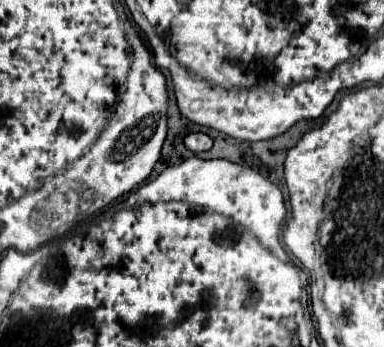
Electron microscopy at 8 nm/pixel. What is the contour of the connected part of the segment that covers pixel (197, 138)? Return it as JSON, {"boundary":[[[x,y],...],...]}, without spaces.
{"boundary":[[[192,132],[192,134],[188,134],[184,138],[184,144],[192,152],[202,152],[202,150],[210,150],[212,148],[212,138],[208,134],[202,134],[202,132]]]}

